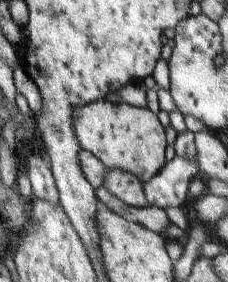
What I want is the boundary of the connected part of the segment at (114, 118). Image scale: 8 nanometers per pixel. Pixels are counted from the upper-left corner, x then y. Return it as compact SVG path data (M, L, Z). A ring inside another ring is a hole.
M104 98L81 106L73 116L81 146L99 157L110 170L129 171L146 183L165 167L166 130L154 111L126 102L112 103Z

